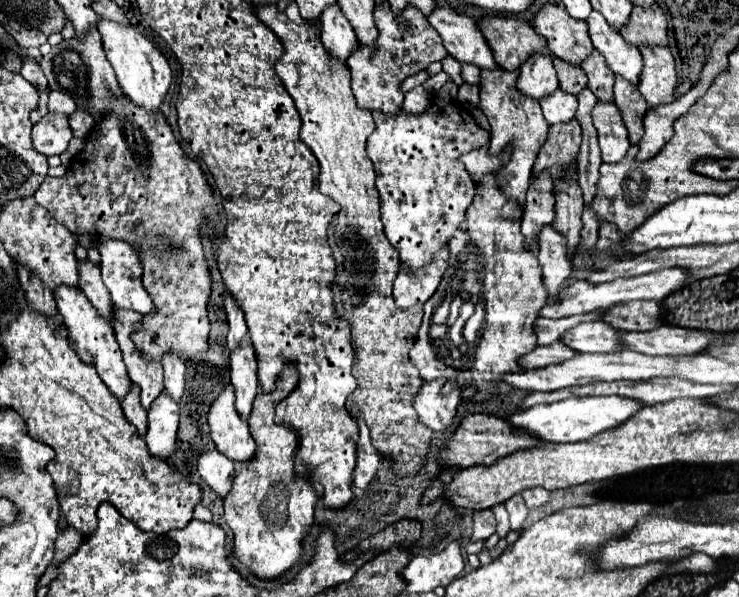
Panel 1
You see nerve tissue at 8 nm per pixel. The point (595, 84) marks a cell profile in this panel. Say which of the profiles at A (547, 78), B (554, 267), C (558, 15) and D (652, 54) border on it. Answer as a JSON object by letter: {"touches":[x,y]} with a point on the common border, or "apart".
{"A":"apart","B":"apart","C":{"touches":[587,57]},"D":"apart"}

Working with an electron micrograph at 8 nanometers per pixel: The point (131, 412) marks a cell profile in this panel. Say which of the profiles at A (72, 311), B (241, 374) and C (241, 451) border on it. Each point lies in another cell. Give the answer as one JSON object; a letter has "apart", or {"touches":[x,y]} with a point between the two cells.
{"A":{"touches":[127,393]},"B":"apart","C":"apart"}

